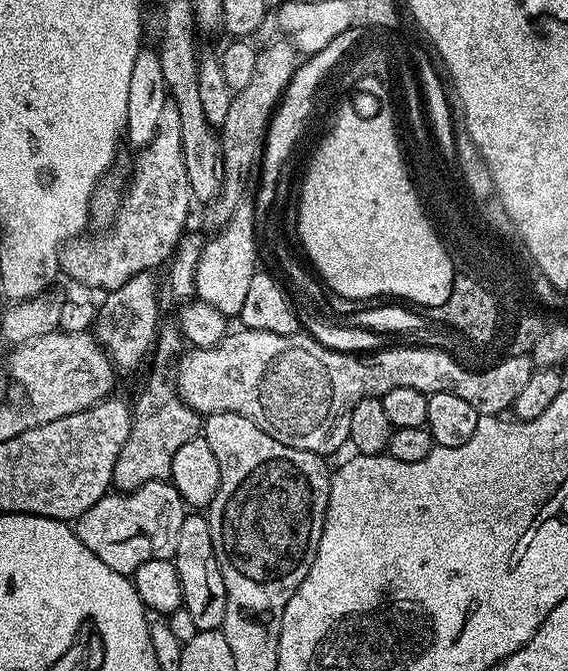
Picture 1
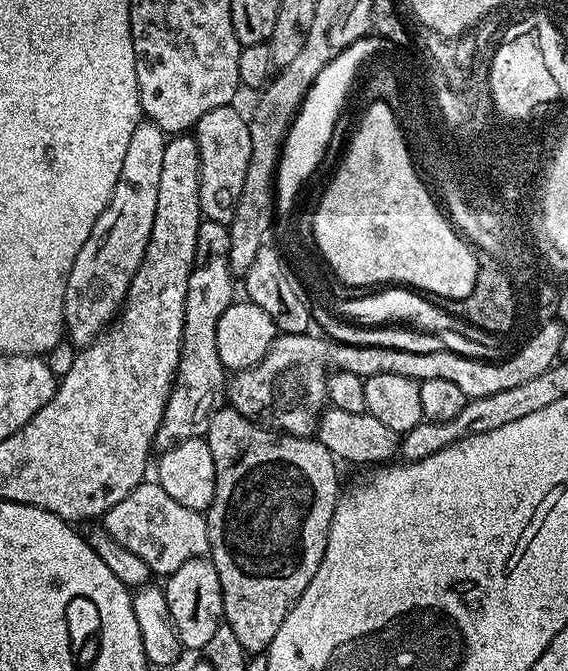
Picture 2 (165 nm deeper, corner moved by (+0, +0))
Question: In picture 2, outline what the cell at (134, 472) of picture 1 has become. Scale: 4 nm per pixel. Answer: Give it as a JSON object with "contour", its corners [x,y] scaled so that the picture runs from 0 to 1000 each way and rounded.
{"contour":[[[354,326],[349,337],[349,367],[335,420],[327,420],[327,468],[320,486],[320,513],[310,565],[303,568],[299,593],[275,642],[276,675],[299,671],[329,656],[366,648],[366,630],[379,614],[398,602],[398,551],[384,534],[384,474],[412,452],[408,441],[412,407],[405,396],[405,349],[401,335]]]}

